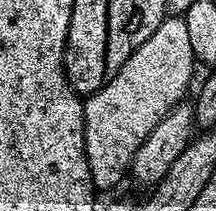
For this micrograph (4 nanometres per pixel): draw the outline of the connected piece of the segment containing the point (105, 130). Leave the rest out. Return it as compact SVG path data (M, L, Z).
M165 17L154 36L136 49L120 71L108 79L97 94L87 95L84 102L84 151L97 191L104 192L118 185L124 174L126 178L132 158L146 140L149 129L160 122L160 102L175 104L181 101L180 46L182 50L182 44L189 40L183 17Z

